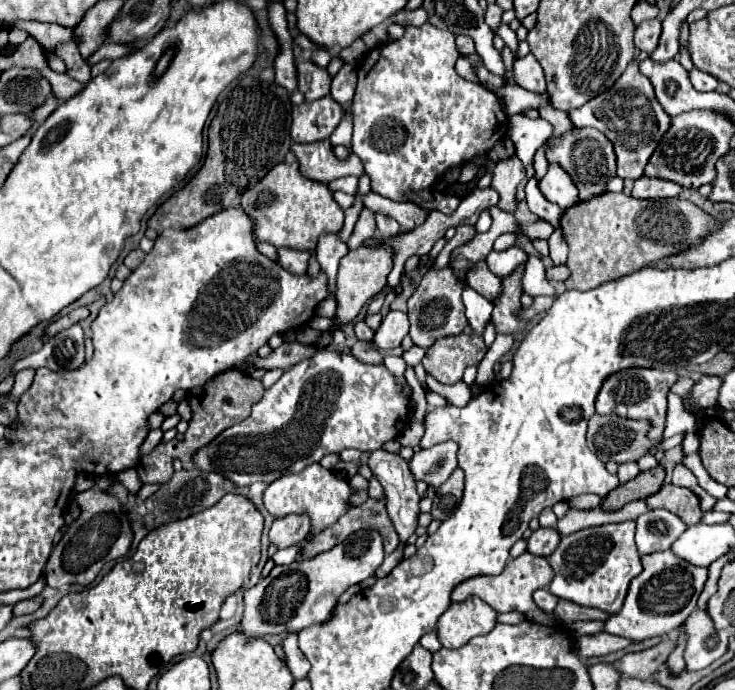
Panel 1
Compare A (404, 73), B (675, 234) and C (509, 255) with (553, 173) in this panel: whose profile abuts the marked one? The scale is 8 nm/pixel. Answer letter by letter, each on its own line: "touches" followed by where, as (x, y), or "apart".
A: apart
B: touches (571, 205)
C: apart

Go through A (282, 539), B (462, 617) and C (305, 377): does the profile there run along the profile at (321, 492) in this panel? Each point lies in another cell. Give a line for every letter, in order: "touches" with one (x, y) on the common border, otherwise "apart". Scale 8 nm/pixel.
A: touches (304, 536)
B: apart
C: touches (293, 473)

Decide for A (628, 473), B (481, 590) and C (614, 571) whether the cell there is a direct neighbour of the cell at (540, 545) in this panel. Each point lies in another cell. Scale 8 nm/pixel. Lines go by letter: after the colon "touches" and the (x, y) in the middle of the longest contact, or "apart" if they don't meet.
A: apart
B: touches (536, 554)
C: touches (556, 547)

